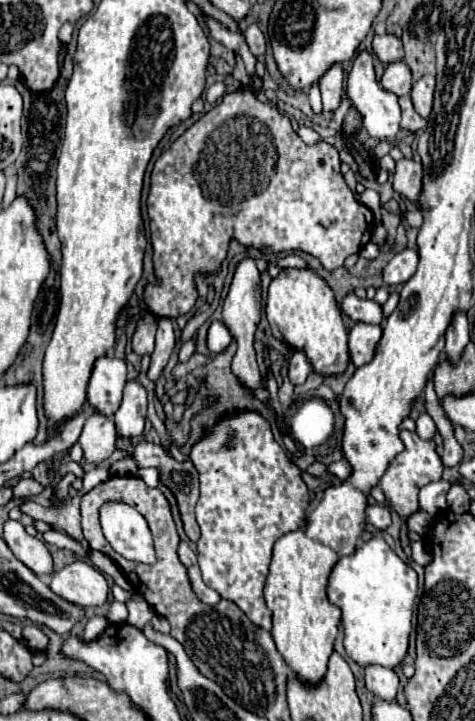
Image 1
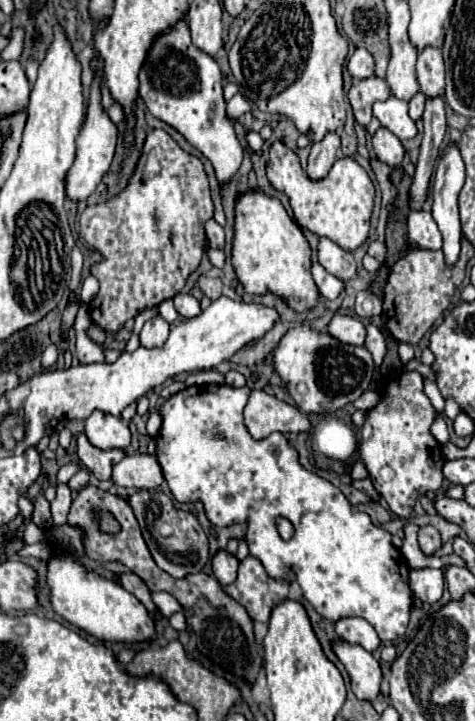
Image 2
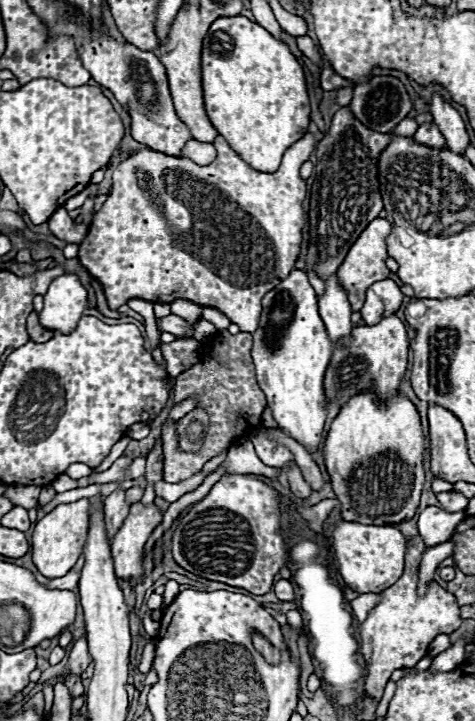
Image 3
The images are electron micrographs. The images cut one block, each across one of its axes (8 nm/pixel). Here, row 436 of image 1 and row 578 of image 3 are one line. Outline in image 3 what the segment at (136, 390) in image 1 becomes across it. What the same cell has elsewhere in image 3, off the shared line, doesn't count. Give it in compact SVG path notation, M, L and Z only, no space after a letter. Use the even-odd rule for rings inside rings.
M136 502L130 506L130 514L112 540L112 558L118 578L142 576L142 548L152 536L154 528L162 522L162 510L156 504Z

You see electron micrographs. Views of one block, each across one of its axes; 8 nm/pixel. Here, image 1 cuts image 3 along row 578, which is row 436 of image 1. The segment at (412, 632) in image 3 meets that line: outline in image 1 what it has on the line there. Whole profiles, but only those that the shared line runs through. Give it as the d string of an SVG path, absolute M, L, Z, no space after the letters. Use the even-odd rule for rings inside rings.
M400 430L400 440L404 442L404 450L390 462L386 474L380 478L380 488L388 500L388 508L396 512L400 518L408 518L410 514L418 512L418 492L422 486L440 480L444 466L440 456L436 454L434 440L422 440L416 432Z

